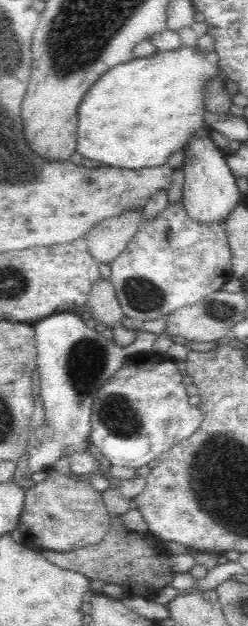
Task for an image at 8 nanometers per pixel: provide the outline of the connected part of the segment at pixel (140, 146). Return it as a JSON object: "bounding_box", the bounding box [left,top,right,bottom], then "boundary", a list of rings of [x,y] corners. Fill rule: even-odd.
{"bounding_box":[76,45,221,170],"boundary":[[[198,45],[168,52],[158,50],[153,56],[115,66],[95,82],[77,107],[76,152],[83,158],[122,169],[139,170],[165,164],[168,156],[182,149],[197,130],[206,126],[204,88],[215,76],[221,76],[215,54],[205,53]]]}

